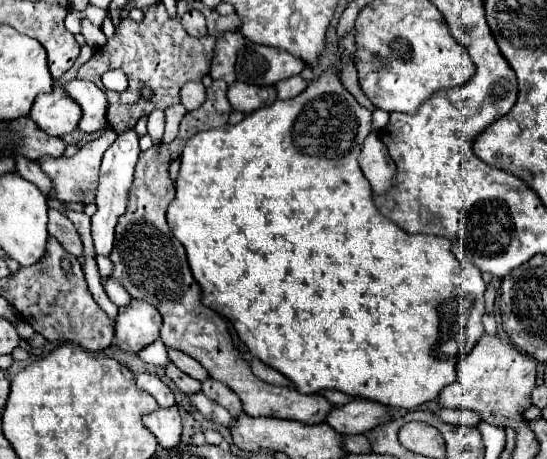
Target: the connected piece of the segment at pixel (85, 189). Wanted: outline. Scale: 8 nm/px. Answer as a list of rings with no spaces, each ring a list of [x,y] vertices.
[[[107,128],[99,138],[83,144],[81,150],[71,158],[61,156],[61,158],[41,158],[39,160],[43,172],[47,172],[49,178],[53,180],[55,196],[61,202],[81,202],[81,204],[95,202],[95,192],[97,192],[97,184],[99,184],[99,164],[101,164],[103,152],[115,142],[115,138],[117,138],[117,134],[111,128]]]

